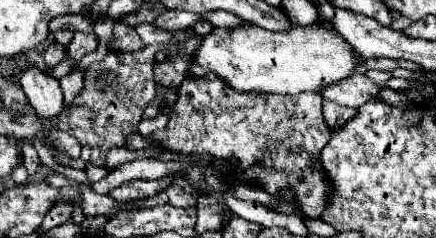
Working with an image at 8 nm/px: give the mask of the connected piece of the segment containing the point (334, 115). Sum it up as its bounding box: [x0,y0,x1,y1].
[324,100,356,130]

